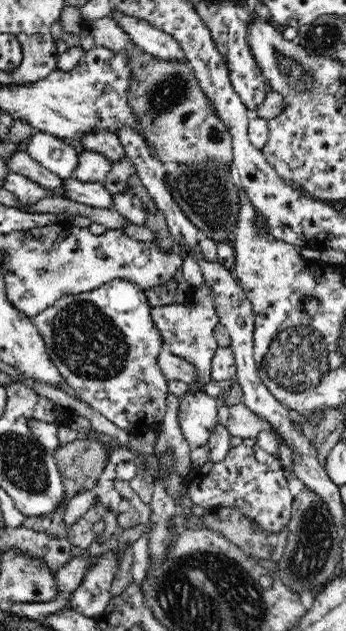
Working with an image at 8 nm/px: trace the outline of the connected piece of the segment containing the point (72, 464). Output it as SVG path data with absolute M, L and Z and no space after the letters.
M80 436L52 453L63 478L64 500L80 491L93 491L106 467L108 450L102 442Z

